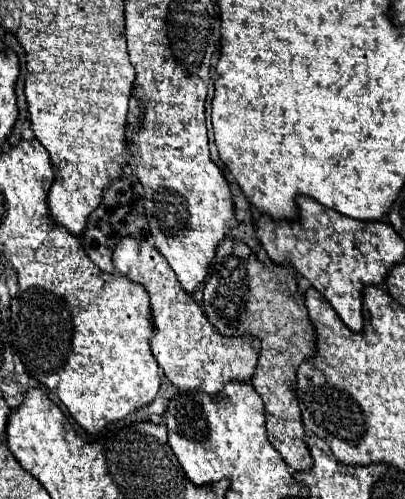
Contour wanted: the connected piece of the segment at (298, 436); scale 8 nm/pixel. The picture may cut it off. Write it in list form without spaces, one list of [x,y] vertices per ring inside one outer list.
[[[226,237],[216,251],[204,283],[204,313],[214,329],[224,337],[252,335],[260,339],[260,361],[252,377],[256,393],[266,405],[266,429],[274,449],[292,471],[310,471],[312,455],[306,447],[306,431],[296,403],[296,371],[302,361],[316,357],[316,335],[308,321],[308,311],[290,265],[268,269],[256,259],[252,249]]]

